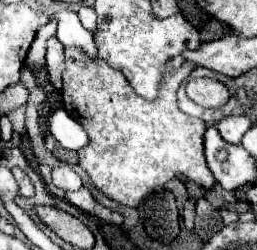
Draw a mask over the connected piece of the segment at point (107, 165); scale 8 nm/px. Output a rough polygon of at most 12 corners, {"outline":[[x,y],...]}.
{"outline":[[65,48],[63,104],[103,194],[137,208],[177,174],[207,190],[207,124]]}

